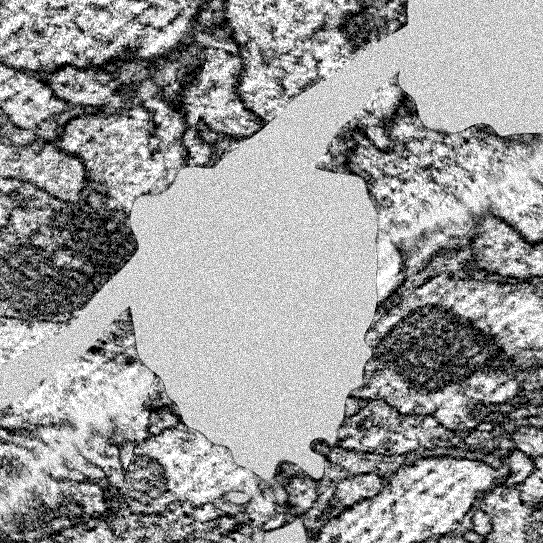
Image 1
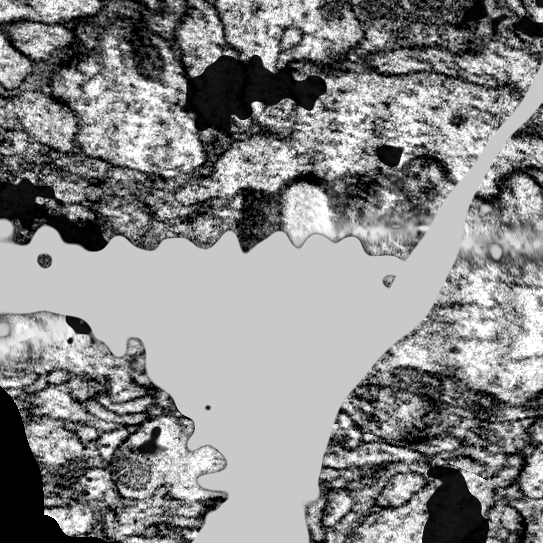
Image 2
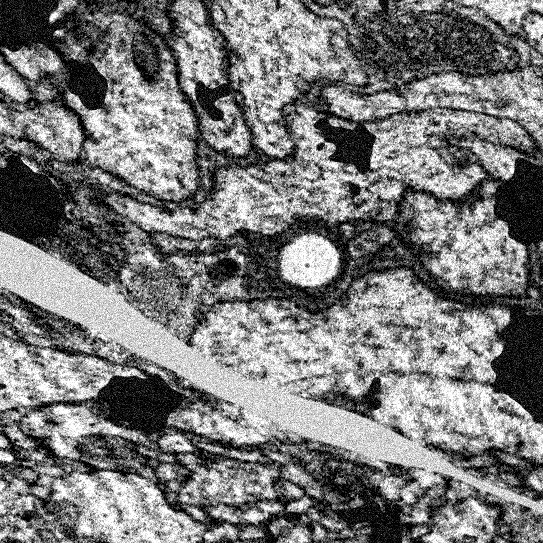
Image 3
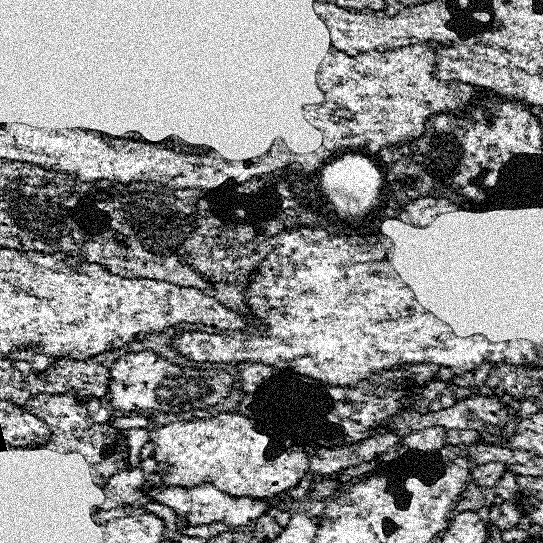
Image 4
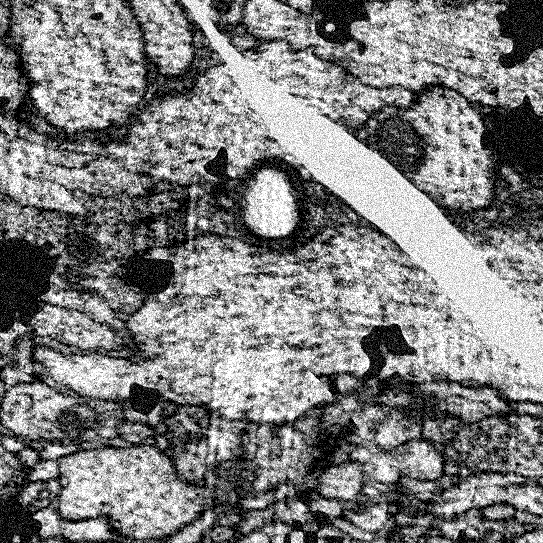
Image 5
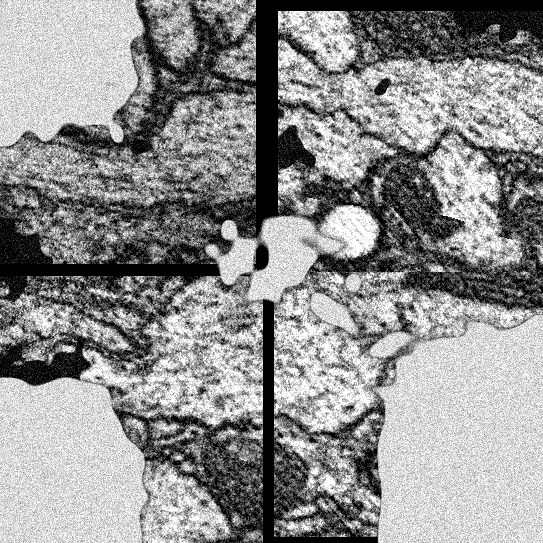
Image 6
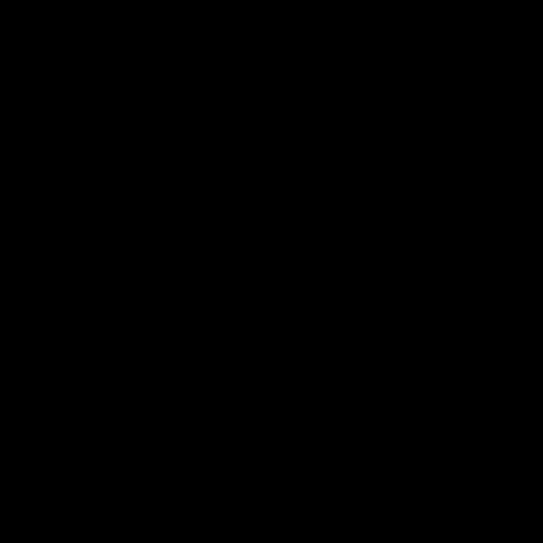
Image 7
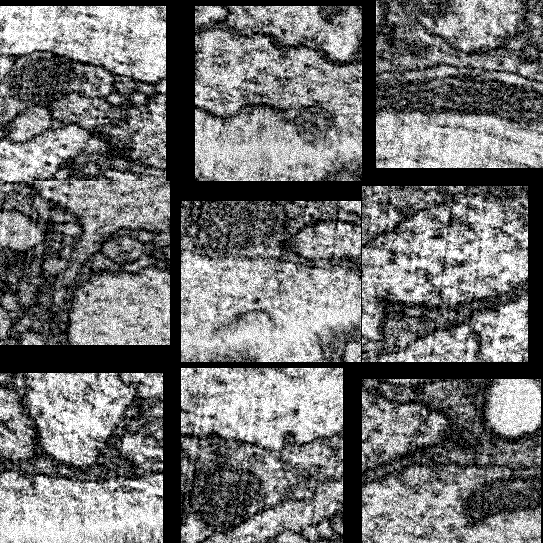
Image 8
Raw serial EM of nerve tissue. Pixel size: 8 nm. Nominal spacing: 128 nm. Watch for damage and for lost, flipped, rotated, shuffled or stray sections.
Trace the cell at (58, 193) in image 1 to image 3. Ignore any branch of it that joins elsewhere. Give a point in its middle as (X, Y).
(51, 127)

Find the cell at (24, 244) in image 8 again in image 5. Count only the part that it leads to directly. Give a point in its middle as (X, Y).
(35, 411)

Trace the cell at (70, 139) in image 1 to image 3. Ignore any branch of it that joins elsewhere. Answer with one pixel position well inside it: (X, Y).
(138, 127)

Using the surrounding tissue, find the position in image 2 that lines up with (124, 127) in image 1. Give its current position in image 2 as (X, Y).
(125, 94)

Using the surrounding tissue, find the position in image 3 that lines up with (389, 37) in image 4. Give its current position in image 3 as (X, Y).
(361, 107)

